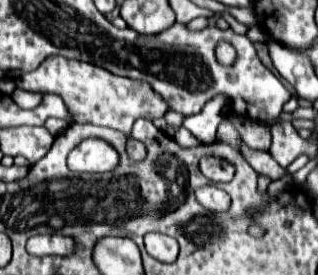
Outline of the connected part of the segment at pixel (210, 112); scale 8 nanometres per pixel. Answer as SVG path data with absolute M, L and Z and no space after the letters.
M215 95L213 99L207 101L207 105L193 117L185 117L183 125L201 139L201 143L213 143L217 141L217 125L223 121L225 109L227 109L227 99L223 95Z

